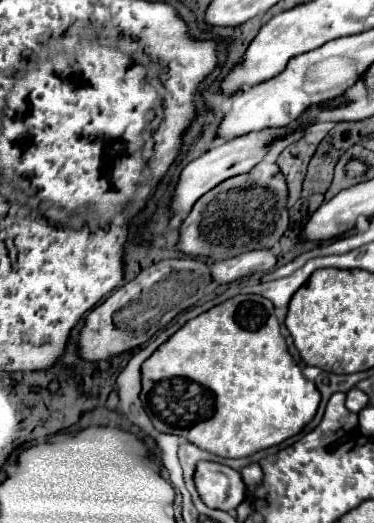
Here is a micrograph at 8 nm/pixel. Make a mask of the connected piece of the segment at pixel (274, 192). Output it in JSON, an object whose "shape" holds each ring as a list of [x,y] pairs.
{"shape":[[[259,162],[253,170],[231,176],[203,194],[179,228],[177,250],[195,258],[225,260],[249,250],[265,250],[279,244],[289,228],[287,184],[275,162]]]}

